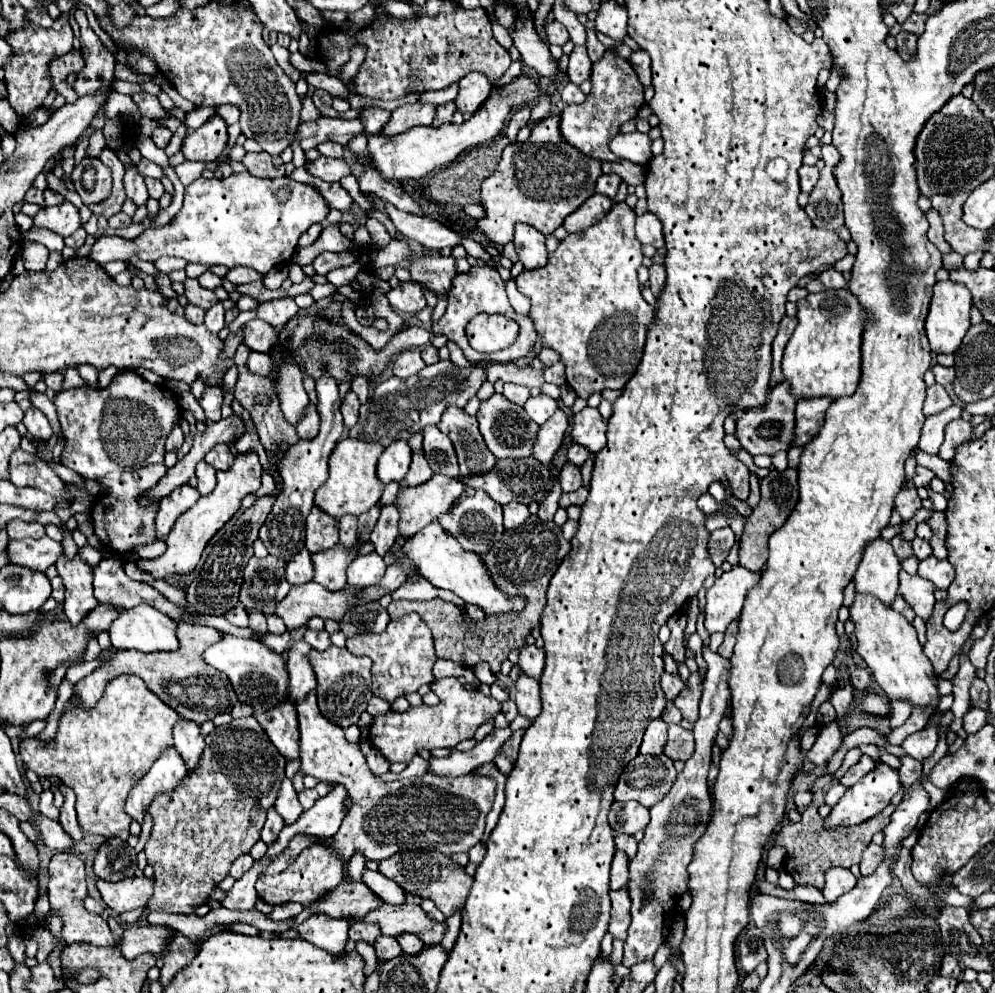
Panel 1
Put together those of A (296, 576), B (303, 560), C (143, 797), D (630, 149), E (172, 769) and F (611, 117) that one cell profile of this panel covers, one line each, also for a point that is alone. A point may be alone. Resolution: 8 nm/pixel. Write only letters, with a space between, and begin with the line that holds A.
A B
C E
D
F

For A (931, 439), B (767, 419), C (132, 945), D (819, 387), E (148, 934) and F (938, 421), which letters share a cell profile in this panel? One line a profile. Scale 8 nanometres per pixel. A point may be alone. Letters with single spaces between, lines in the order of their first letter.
A F
B
C E
D

